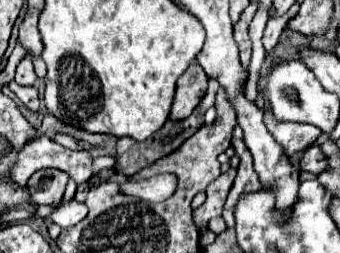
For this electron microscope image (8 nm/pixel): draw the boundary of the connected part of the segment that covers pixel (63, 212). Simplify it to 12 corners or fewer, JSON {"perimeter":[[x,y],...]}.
{"perimeter":[[79,201],[59,205],[51,219],[59,227],[73,227],[87,215]]}

